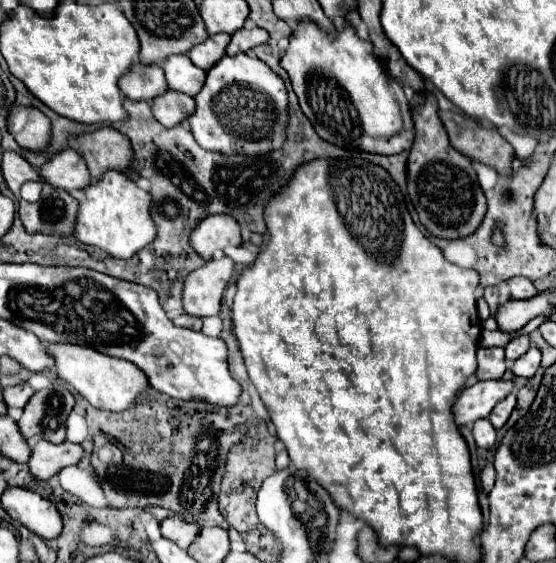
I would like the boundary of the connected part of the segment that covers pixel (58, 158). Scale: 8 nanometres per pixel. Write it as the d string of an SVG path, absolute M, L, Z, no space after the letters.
M73 149L57 153L49 163L39 169L39 173L43 181L65 191L83 191L83 187L91 183L91 175L83 157L79 157Z

